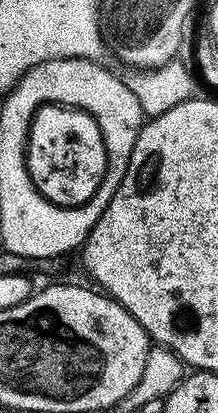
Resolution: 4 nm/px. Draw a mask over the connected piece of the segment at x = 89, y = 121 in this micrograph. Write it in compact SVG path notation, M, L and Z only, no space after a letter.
M45 104L35 113L31 121L31 132L28 133L27 169L37 187L37 191L54 205L72 207L83 205L98 191L107 169L106 134L104 134L95 117L91 117L83 109L67 109L62 106Z

